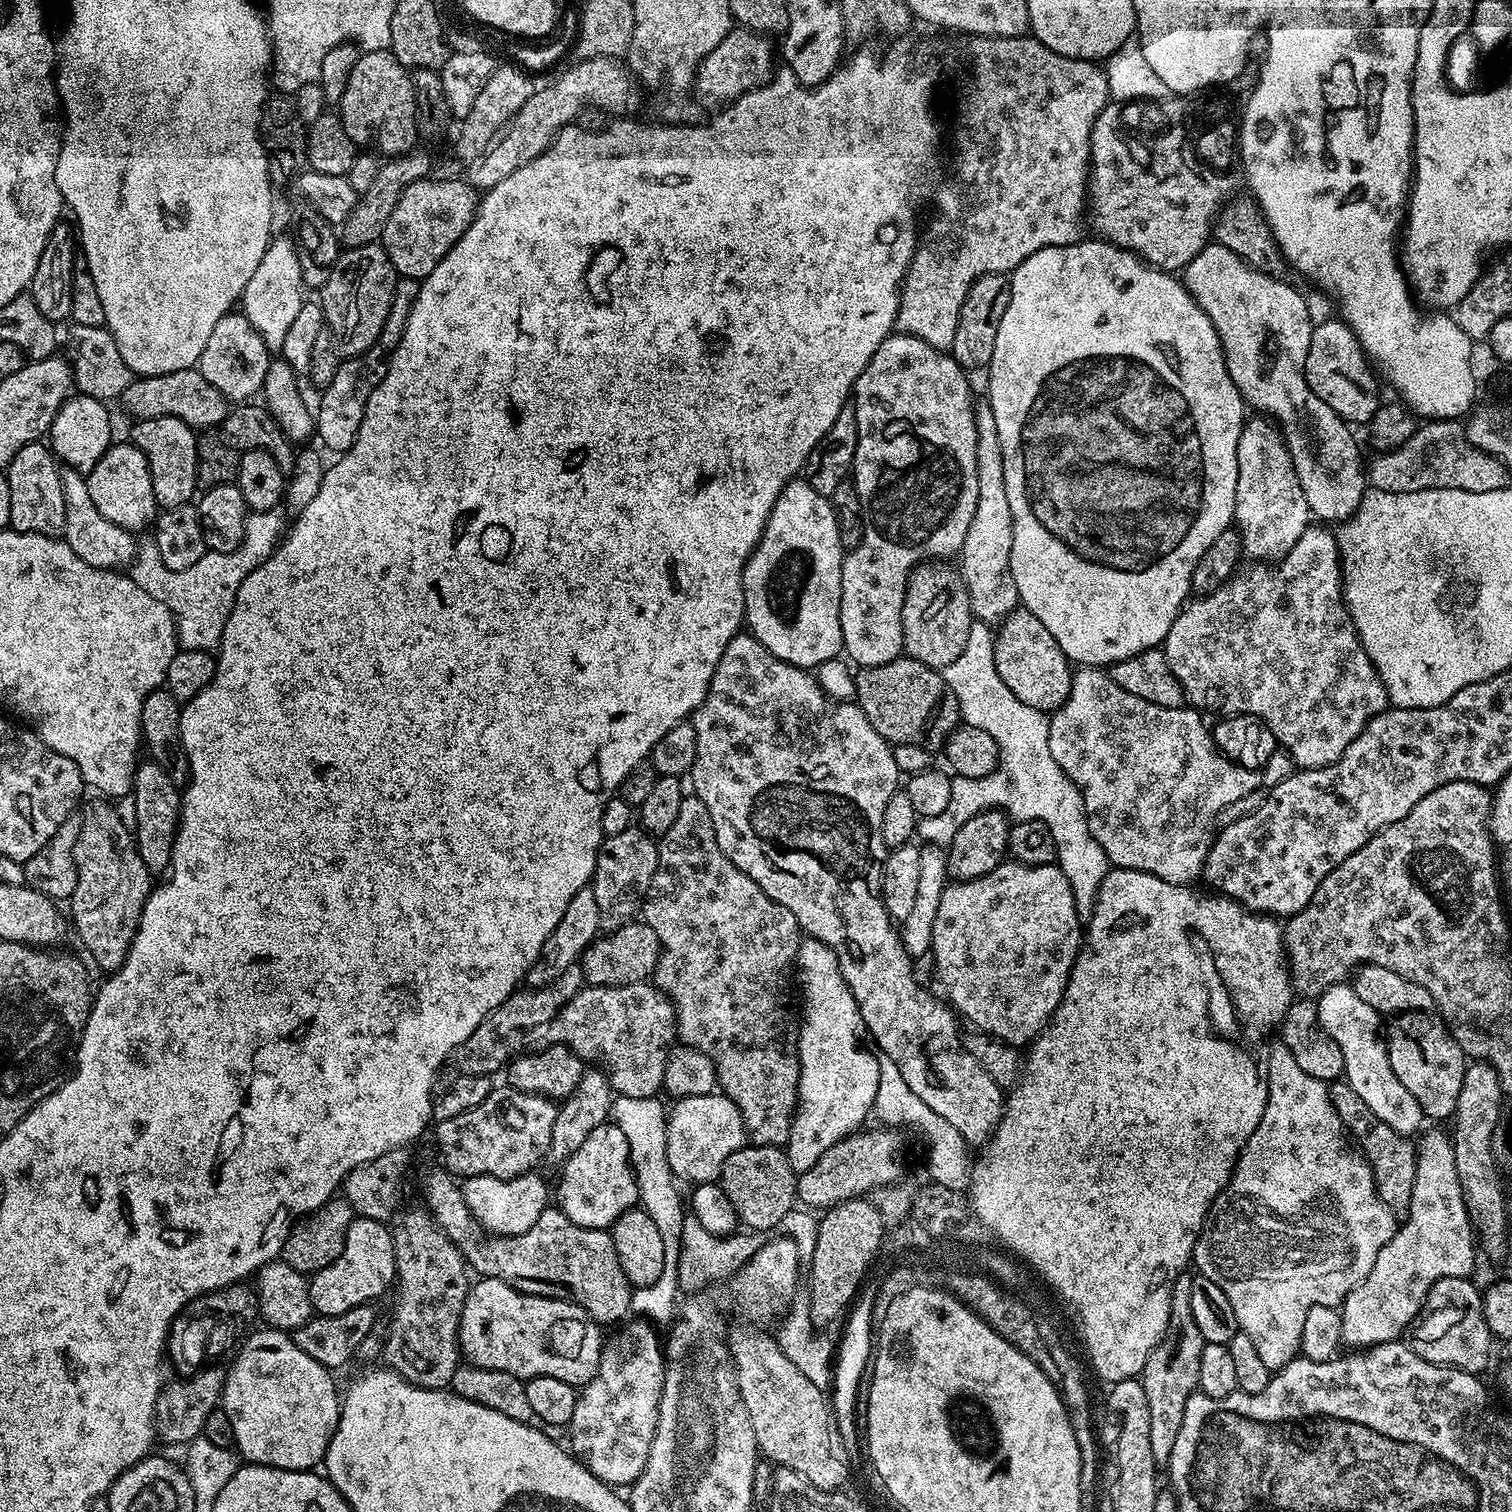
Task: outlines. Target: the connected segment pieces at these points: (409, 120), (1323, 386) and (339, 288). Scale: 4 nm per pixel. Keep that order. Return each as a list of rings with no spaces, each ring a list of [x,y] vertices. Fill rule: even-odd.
[[[391,51],[364,52],[350,70],[350,82],[346,82],[346,94],[342,94],[338,105],[338,115],[344,124],[346,134],[357,146],[368,146],[373,140],[377,153],[385,152],[385,157],[403,156],[413,151],[415,140],[418,140],[418,125],[416,123],[416,87],[412,84],[409,69],[402,65],[392,55]]]
[[[1339,318],[1324,320],[1321,324],[1319,321],[1313,327],[1310,350],[1306,350],[1304,377],[1310,390],[1314,390],[1314,394],[1318,394],[1318,398],[1322,398],[1322,402],[1326,402],[1326,406],[1330,406],[1330,410],[1334,410],[1334,414],[1341,416],[1349,425],[1367,425],[1380,409],[1382,397],[1376,385],[1377,373],[1352,328]]]
[[[379,243],[341,251],[318,292],[318,303],[324,311],[327,331],[336,340],[336,349],[341,357],[365,355],[371,349],[368,347],[379,341],[389,316],[394,312],[392,299],[396,296],[396,280],[398,273]]]

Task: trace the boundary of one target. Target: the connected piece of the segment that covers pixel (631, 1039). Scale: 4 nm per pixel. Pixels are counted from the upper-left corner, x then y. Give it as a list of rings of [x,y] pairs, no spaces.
[[[648,982],[613,984],[611,986],[585,986],[564,1009],[539,1029],[540,1044],[566,1044],[585,1062],[595,1062],[608,1075],[613,1093],[626,1098],[652,1098],[663,1089],[666,1058],[674,1047],[676,1009],[672,1001],[659,988]]]

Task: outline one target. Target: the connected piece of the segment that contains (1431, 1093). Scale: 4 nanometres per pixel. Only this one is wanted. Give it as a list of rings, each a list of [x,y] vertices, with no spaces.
[[[1402,1012],[1391,1017],[1389,1024],[1392,1025],[1386,1028],[1388,1057],[1398,1082],[1414,1094],[1429,1121],[1455,1117],[1458,1094],[1462,1094],[1466,1057],[1444,1021],[1432,1012]]]

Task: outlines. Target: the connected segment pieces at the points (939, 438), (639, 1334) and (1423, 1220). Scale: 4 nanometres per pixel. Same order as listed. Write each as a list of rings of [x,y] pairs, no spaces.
[[[890,334],[874,350],[874,358],[870,358],[866,370],[856,379],[858,446],[850,476],[860,495],[861,506],[871,516],[870,522],[865,523],[862,542],[844,557],[840,621],[843,651],[860,668],[882,666],[904,652],[902,606],[913,568],[929,558],[955,557],[966,538],[966,530],[970,530],[978,506],[978,434],[968,376],[947,351],[930,346],[920,338]]]
[[[648,1322],[640,1323],[644,1324],[632,1324],[625,1332],[607,1337],[594,1378],[579,1389],[574,1406],[574,1418],[570,1425],[570,1443],[572,1442],[570,1448],[576,1459],[609,1486],[635,1484],[648,1461],[650,1446],[660,1418],[660,1399],[666,1373],[666,1352],[662,1347],[662,1340],[660,1342],[655,1330],[652,1329],[655,1327]]]
[[[1426,1132],[1418,1140],[1414,1194],[1408,1211],[1390,1242],[1382,1246],[1370,1274],[1350,1290],[1339,1309],[1343,1343],[1352,1347],[1349,1349],[1367,1350],[1375,1344],[1400,1340],[1419,1316],[1434,1282],[1473,1275],[1478,1240],[1458,1178],[1456,1146],[1449,1133]]]

